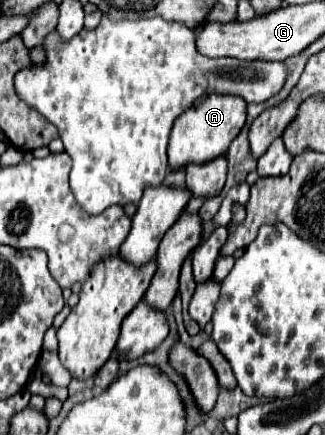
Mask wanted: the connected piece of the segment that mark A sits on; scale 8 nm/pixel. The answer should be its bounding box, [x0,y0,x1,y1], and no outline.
[169,95,247,171]

